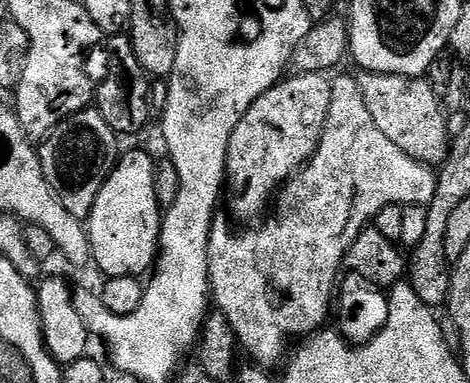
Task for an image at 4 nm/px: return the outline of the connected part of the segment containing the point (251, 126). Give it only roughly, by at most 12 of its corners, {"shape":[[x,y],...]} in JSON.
{"shape":[[287,76],[236,123],[224,189],[242,220],[318,150],[331,78]]}

